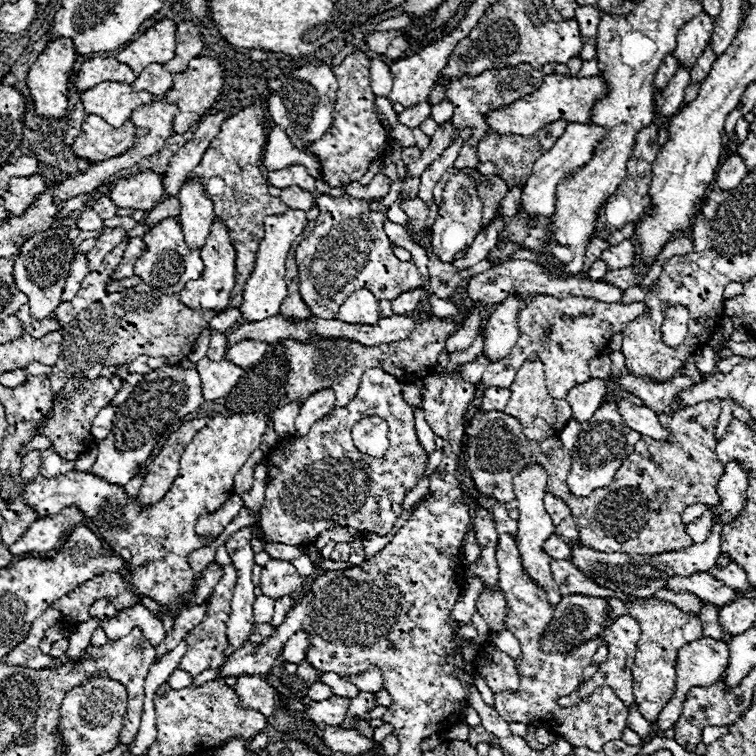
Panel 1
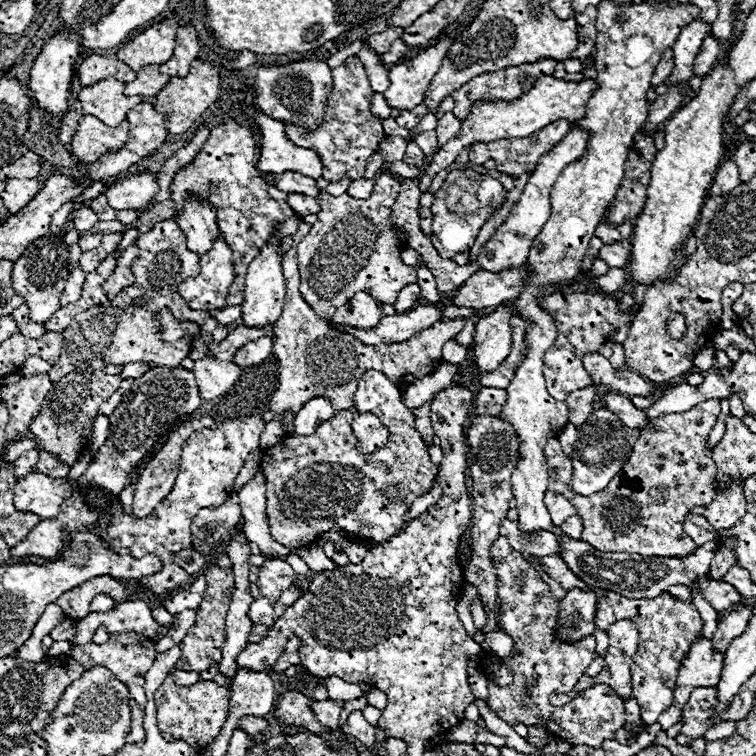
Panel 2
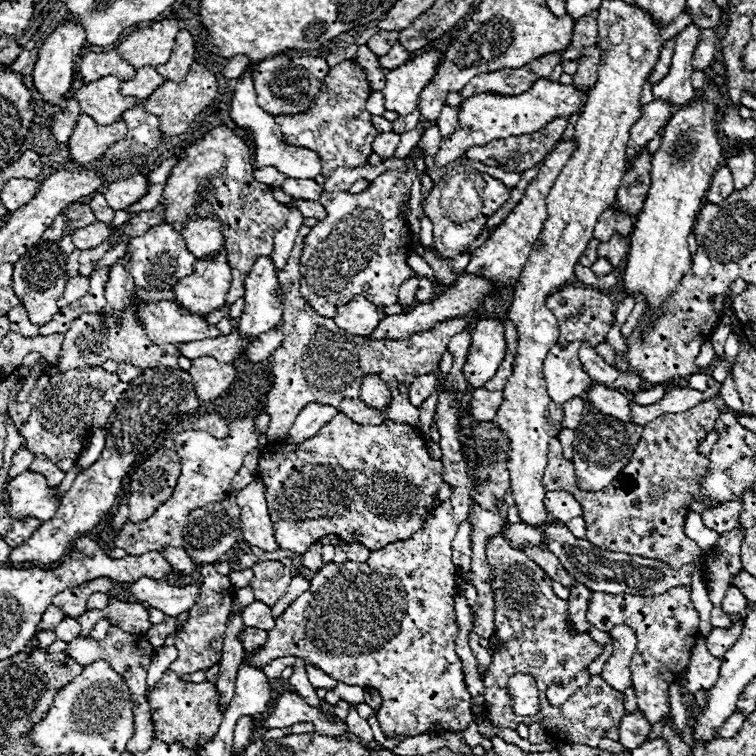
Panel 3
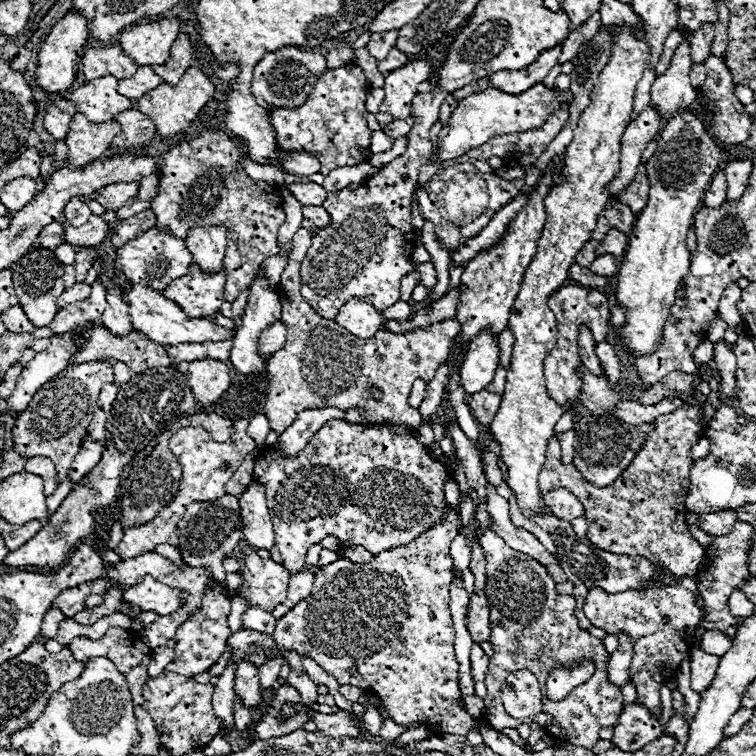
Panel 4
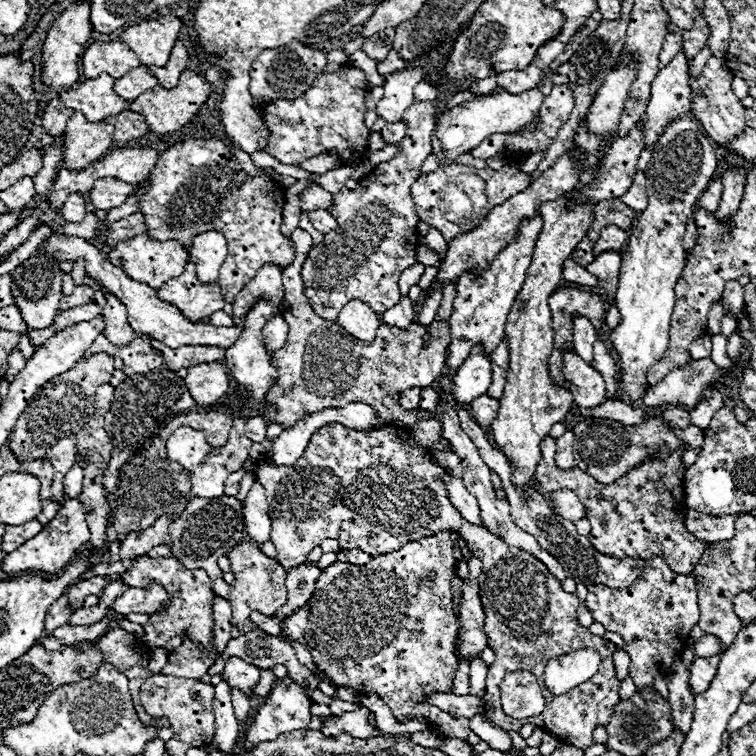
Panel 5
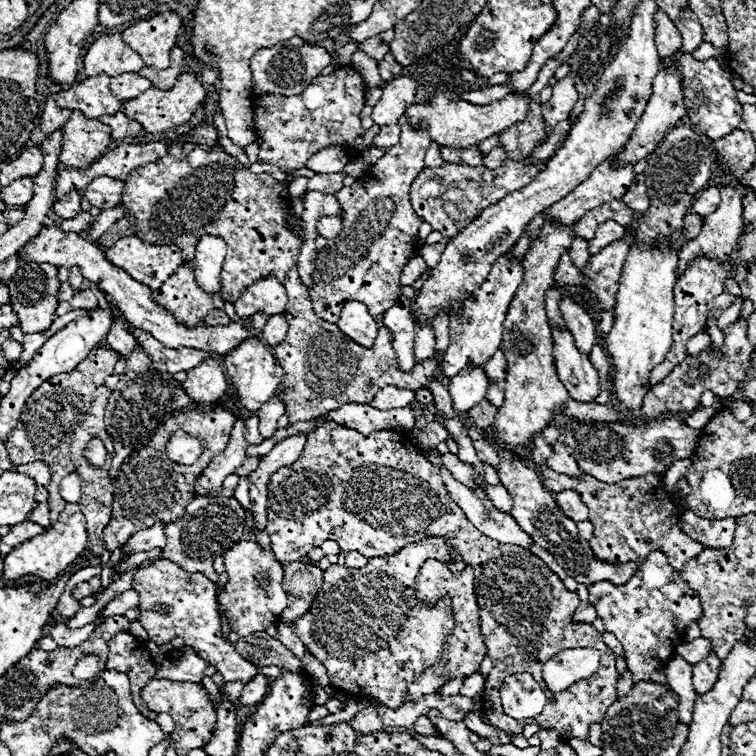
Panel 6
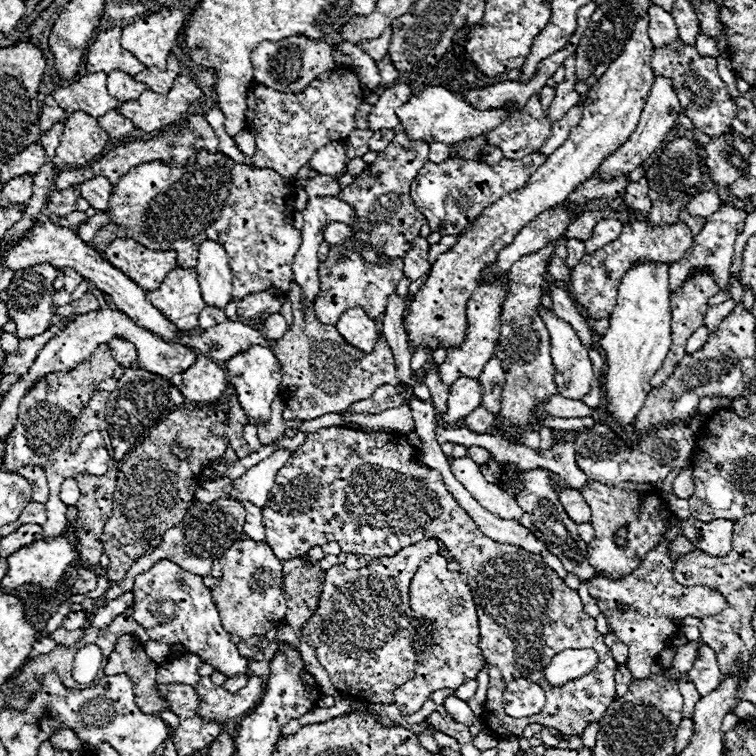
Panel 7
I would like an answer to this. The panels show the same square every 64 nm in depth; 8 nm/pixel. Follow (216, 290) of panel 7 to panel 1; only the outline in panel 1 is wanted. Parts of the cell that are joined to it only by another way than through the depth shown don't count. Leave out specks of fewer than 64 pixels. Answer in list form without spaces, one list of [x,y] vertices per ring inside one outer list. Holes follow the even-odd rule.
[[[200,180],[184,184],[178,192],[178,200],[182,206],[178,220],[186,236],[186,244],[190,248],[202,248],[214,224],[214,204],[202,190]]]

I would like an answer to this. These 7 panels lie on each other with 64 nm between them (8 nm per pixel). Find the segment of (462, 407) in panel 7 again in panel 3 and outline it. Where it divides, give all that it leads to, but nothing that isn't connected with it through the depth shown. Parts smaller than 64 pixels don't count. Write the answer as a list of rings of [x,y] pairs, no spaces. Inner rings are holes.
[[[480,320],[474,326],[472,342],[464,366],[464,378],[470,388],[482,388],[498,370],[506,354],[504,328],[498,320]]]

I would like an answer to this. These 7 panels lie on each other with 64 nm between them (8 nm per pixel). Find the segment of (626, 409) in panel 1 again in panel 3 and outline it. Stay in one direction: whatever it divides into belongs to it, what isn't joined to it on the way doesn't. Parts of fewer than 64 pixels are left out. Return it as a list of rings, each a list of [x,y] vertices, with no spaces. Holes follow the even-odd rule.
[[[592,380],[590,388],[584,394],[584,400],[602,414],[610,414],[622,422],[630,422],[630,408],[628,408],[630,400],[622,396],[618,390],[610,390],[608,386]]]

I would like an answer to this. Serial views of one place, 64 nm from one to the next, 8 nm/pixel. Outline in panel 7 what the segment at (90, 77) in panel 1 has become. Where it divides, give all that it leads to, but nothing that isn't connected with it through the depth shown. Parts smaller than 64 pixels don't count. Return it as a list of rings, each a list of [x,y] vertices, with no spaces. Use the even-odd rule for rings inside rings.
[[[120,26],[102,30],[96,34],[94,44],[88,48],[88,54],[86,54],[88,74],[96,74],[96,72],[108,74],[108,72],[120,70],[134,76],[146,68],[142,62],[138,62],[138,58],[132,52],[120,46],[120,34],[122,34]]]

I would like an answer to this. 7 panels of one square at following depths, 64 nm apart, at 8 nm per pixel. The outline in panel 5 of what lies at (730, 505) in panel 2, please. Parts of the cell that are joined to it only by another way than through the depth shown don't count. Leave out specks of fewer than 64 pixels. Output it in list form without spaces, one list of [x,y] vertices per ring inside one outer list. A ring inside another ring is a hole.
[[[688,510],[684,516],[684,526],[694,538],[698,538],[706,544],[712,544],[712,542],[732,540],[734,520],[736,520],[736,516],[714,518],[714,516],[700,516],[698,512]]]

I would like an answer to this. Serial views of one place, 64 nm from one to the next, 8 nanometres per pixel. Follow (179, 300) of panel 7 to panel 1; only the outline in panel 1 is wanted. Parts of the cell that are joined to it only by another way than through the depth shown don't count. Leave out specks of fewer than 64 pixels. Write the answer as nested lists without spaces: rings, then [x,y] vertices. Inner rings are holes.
[[[216,218],[216,222],[212,224],[210,230],[210,238],[206,242],[206,246],[202,248],[202,262],[204,262],[204,272],[198,280],[190,280],[186,282],[186,286],[180,290],[180,300],[182,304],[186,304],[188,308],[196,310],[196,312],[204,312],[204,310],[224,310],[228,308],[228,300],[230,300],[230,290],[234,286],[234,260],[236,260],[236,250],[232,246],[232,242],[228,240],[228,232],[224,228],[224,224],[220,224],[220,220]]]

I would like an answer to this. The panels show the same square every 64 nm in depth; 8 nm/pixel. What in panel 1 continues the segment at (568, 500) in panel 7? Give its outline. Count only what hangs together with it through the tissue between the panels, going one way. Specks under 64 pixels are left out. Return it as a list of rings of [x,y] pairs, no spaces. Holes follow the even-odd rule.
[[[548,492],[544,496],[544,508],[546,508],[548,516],[552,518],[554,526],[558,526],[566,516],[570,516],[570,508],[560,498],[556,498],[554,494],[548,494]]]

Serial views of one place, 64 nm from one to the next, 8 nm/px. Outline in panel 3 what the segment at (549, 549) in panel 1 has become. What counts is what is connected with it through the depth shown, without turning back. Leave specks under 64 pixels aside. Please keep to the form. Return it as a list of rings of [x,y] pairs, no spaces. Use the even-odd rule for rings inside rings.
[[[508,524],[508,532],[506,532],[506,536],[504,536],[512,546],[514,544],[542,544],[542,546],[546,546],[544,542],[542,542],[542,534],[536,530],[536,528],[530,528],[530,526],[524,526],[524,524]]]

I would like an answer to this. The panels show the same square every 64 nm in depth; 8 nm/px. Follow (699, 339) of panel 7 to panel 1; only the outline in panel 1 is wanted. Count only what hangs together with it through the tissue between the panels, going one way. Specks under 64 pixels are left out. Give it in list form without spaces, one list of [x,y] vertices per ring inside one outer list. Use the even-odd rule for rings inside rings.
[[[704,346],[696,352],[696,368],[704,374],[710,374],[716,370],[716,362],[718,362],[718,354],[714,348]]]

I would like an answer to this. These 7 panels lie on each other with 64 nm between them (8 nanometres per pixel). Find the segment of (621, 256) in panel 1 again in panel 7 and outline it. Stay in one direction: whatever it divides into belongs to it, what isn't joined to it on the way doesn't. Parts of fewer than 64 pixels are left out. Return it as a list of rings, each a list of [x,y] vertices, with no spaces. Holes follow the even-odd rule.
[[[604,218],[604,220],[600,220],[600,222],[594,226],[592,236],[584,242],[586,252],[592,254],[592,252],[596,252],[598,248],[602,248],[604,244],[608,244],[610,240],[616,240],[616,238],[620,236],[620,230],[622,230],[622,222],[620,222],[620,220],[616,220],[616,218]]]

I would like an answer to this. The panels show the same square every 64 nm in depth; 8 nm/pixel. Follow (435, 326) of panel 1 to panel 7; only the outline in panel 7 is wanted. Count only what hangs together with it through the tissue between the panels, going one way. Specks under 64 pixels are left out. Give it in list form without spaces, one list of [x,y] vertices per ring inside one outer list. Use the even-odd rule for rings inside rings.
[[[292,282],[286,298],[292,302],[294,308],[294,324],[280,340],[276,340],[272,348],[272,352],[280,360],[284,376],[280,384],[280,398],[292,410],[292,418],[310,420],[330,412],[340,414],[352,402],[370,398],[374,390],[382,384],[398,386],[394,358],[382,334],[378,336],[376,348],[370,356],[358,352],[356,348],[350,348],[350,344],[346,344],[338,336],[334,326],[318,324],[318,318],[314,316],[312,308],[306,310],[306,316],[302,314],[300,292],[302,290]]]

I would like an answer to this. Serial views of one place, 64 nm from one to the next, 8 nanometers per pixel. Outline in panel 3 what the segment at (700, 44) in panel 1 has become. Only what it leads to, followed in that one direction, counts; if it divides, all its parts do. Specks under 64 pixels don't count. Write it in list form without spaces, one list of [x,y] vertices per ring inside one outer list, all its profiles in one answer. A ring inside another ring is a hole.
[[[686,26],[676,36],[676,48],[672,56],[670,72],[652,86],[652,94],[656,100],[668,100],[672,106],[680,108],[686,106],[694,98],[694,86],[690,82],[690,76],[694,72],[692,66],[692,54],[700,38],[700,28]]]

